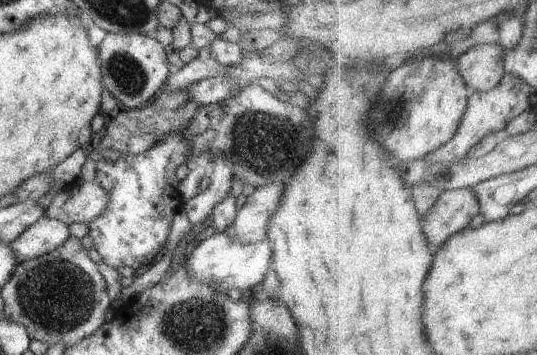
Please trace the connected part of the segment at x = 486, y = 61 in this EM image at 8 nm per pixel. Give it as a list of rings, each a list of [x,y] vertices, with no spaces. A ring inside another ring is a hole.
[[[500,43],[477,44],[458,59],[459,72],[475,92],[489,92],[506,77],[505,47]]]

